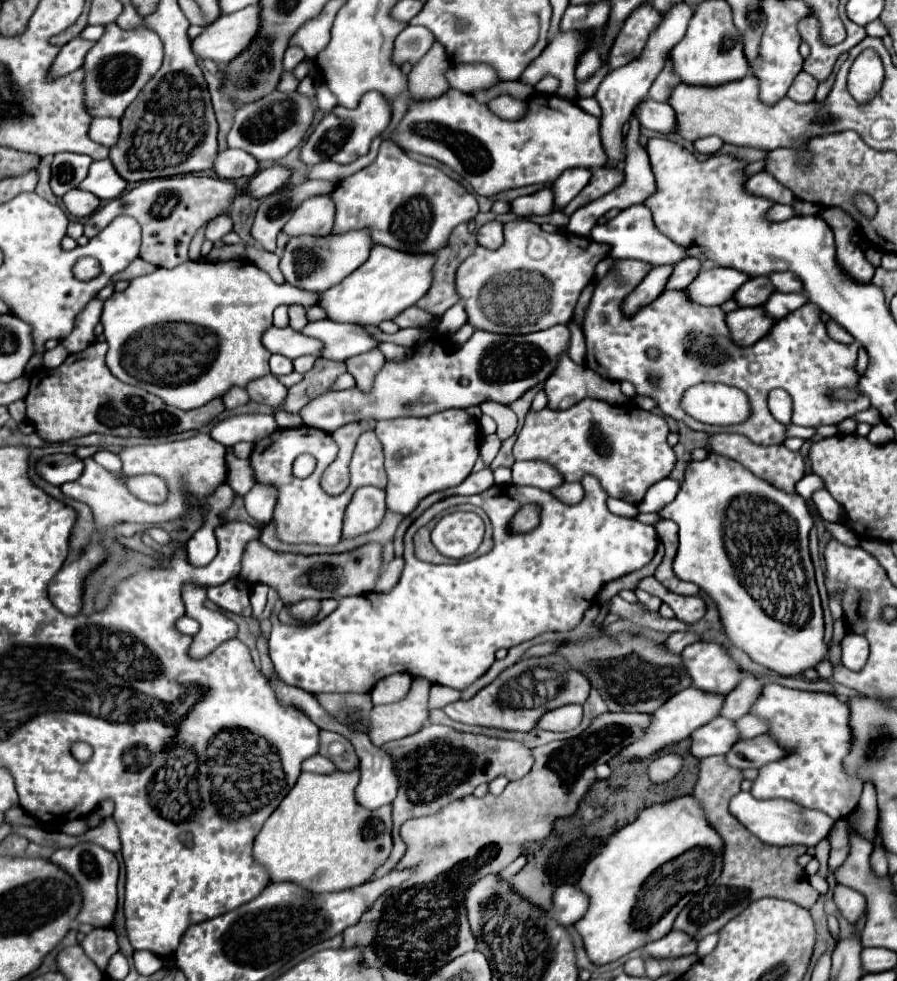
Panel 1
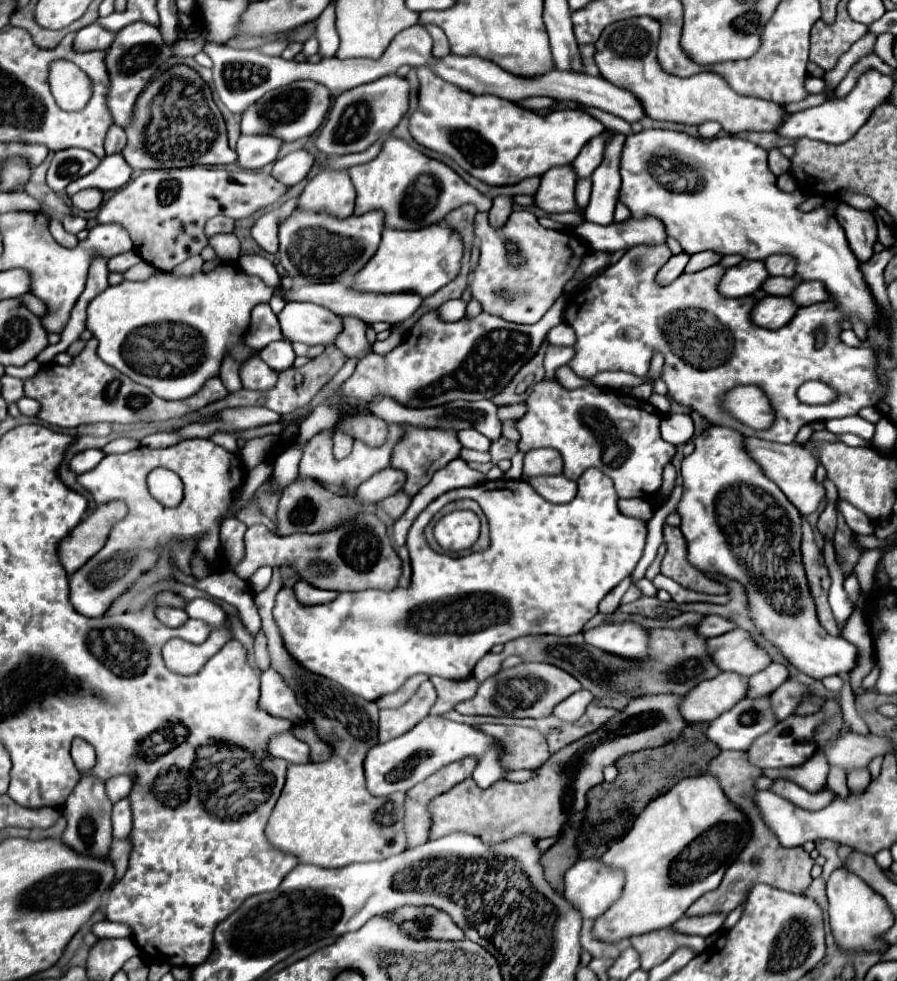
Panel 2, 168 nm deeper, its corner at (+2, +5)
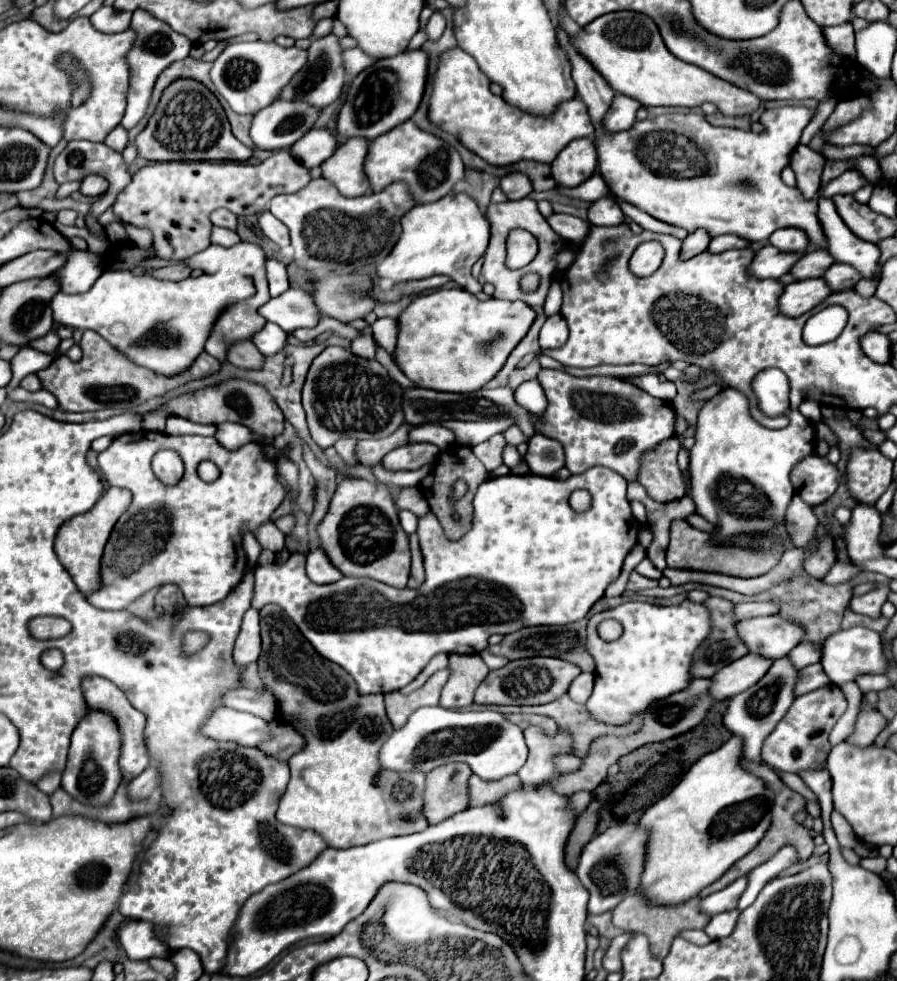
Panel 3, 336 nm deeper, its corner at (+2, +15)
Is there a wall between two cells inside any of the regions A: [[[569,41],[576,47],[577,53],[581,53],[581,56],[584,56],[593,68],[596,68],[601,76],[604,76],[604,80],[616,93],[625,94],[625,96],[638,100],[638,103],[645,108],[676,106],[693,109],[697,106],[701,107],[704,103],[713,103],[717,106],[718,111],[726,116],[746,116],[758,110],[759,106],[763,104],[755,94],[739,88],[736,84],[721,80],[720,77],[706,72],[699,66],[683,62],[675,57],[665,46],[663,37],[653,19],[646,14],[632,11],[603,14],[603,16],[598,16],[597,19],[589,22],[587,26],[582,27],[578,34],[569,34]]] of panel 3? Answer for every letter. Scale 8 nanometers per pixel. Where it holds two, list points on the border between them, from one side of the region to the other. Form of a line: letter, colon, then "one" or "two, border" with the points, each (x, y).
A: one

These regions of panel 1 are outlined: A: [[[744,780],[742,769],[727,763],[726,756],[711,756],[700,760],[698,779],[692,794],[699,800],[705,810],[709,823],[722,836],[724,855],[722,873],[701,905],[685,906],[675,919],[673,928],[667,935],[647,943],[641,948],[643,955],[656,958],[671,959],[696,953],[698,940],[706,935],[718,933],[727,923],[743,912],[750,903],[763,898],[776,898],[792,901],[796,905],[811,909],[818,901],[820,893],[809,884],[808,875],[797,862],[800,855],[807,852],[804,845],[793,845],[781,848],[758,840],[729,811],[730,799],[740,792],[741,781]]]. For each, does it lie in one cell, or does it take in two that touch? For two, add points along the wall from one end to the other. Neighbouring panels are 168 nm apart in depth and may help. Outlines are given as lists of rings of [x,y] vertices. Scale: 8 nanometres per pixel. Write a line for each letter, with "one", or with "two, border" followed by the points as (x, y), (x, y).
A: two, border (672, 929), (683, 930), (697, 940)

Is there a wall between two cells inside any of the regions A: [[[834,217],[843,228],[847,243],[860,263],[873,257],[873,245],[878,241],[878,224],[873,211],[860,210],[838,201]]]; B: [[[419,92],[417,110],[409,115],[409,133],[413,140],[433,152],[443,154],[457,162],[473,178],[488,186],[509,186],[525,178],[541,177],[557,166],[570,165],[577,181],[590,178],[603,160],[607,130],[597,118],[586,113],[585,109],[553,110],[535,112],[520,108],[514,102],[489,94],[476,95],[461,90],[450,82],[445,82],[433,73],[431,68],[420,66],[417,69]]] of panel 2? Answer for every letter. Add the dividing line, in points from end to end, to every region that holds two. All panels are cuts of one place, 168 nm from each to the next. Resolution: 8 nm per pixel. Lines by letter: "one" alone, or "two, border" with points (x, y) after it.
A: one
B: two, border (605, 130), (593, 137), (570, 164)

